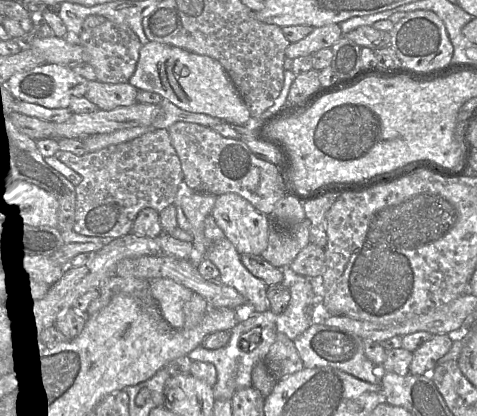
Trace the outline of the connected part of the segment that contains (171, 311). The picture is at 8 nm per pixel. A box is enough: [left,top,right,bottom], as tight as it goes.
[149,278,193,329]

